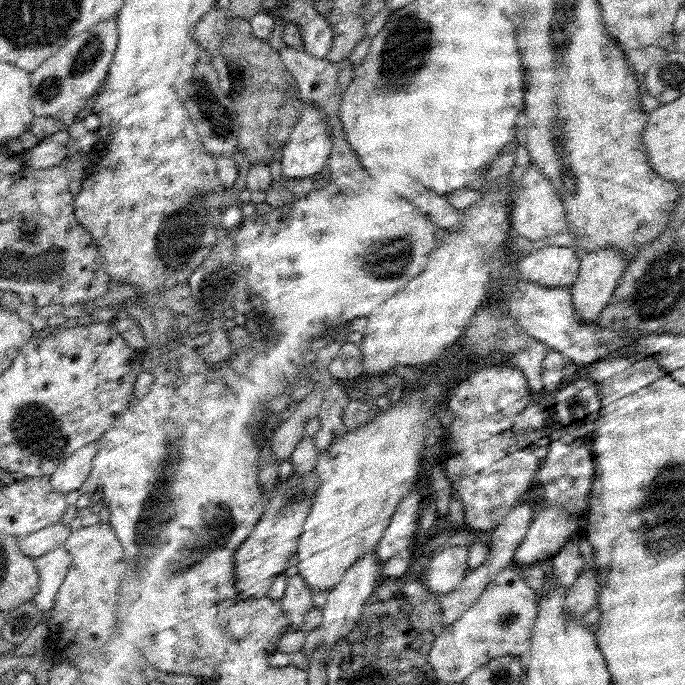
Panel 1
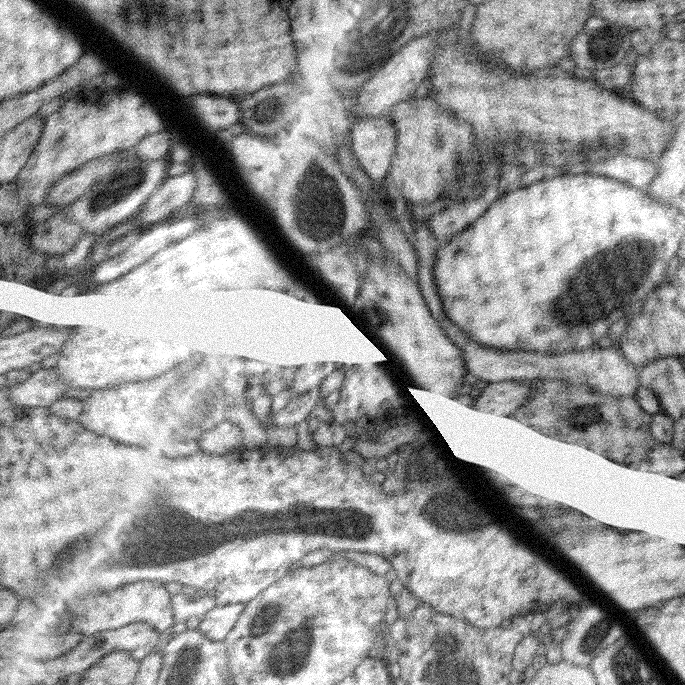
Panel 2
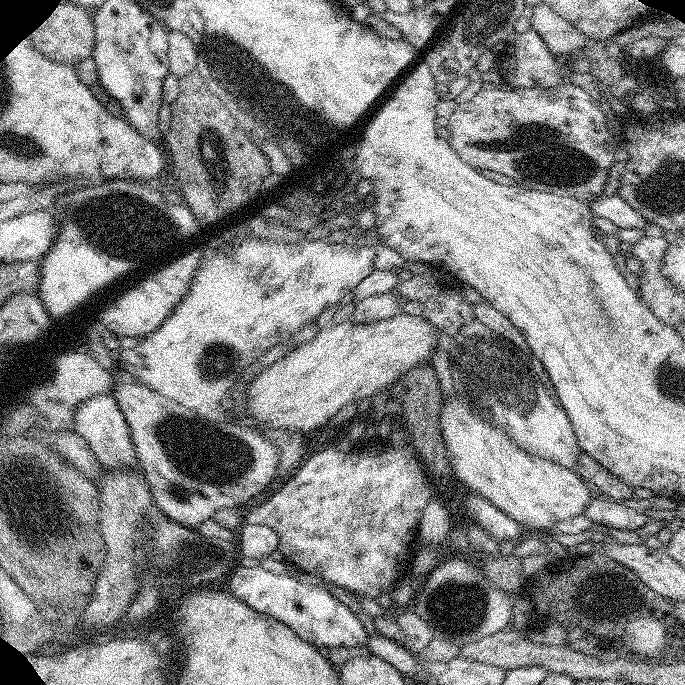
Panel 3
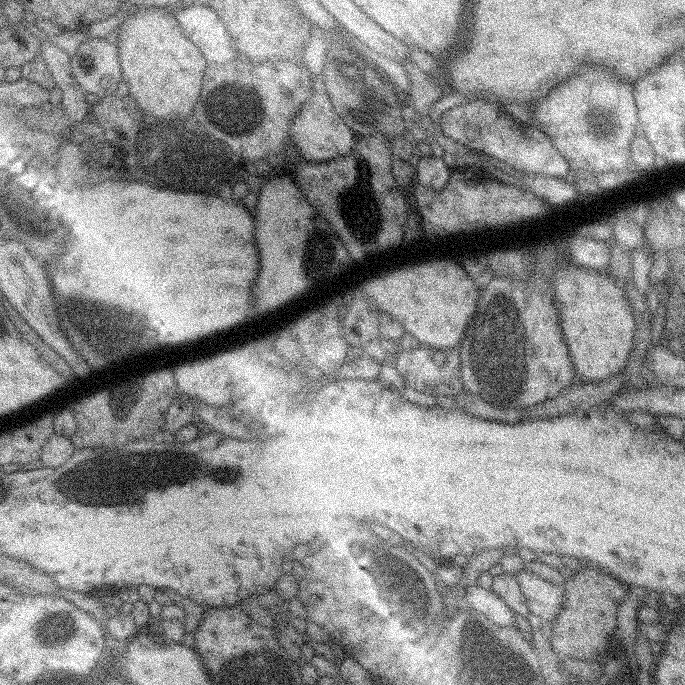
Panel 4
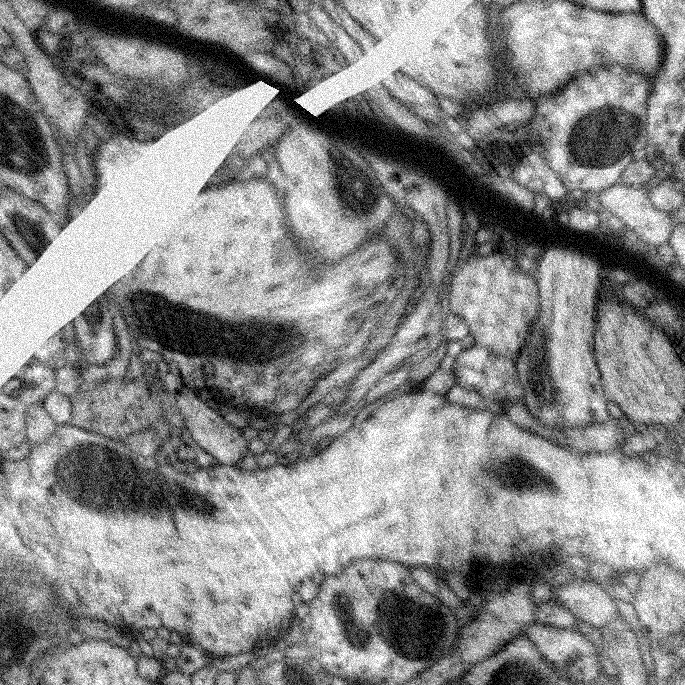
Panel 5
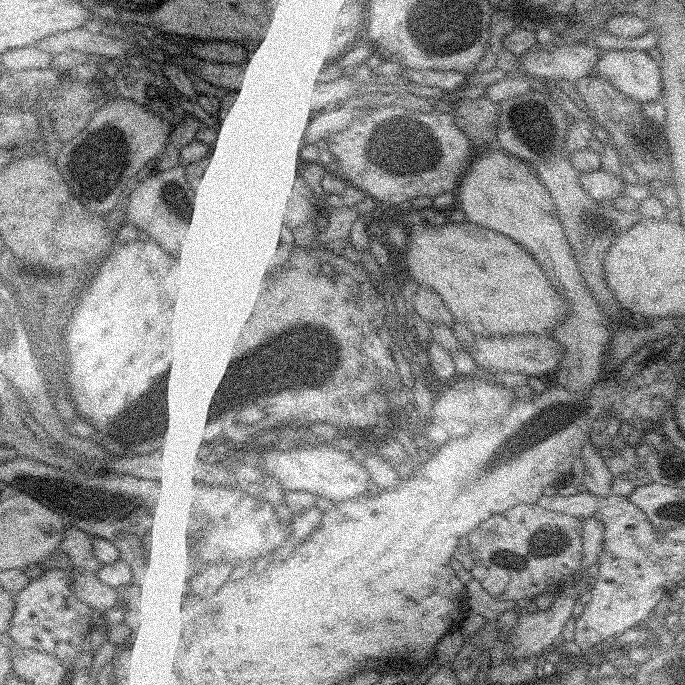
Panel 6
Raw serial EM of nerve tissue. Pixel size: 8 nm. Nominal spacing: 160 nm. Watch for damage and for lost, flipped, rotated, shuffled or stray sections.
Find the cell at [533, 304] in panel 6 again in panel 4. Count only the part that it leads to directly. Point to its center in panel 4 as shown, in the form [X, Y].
[434, 299]

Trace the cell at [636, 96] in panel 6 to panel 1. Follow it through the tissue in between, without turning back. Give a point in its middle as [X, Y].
[492, 684]

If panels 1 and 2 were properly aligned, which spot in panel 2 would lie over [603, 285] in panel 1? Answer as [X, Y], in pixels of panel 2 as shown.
[368, 91]

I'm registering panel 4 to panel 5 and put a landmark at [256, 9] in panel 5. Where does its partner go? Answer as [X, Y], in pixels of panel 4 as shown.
[269, 8]

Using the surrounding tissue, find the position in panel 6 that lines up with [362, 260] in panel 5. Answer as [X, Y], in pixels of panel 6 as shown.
[304, 289]

